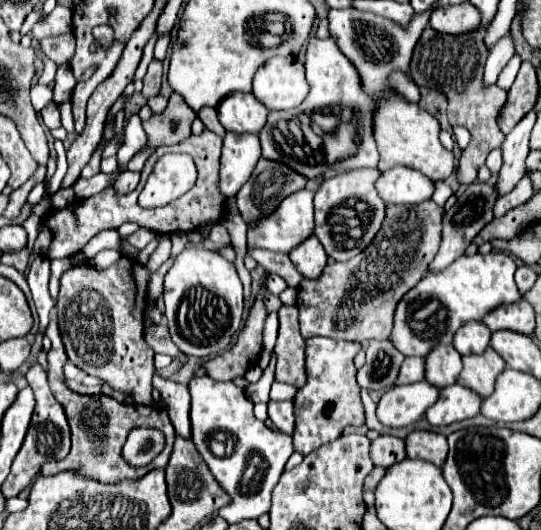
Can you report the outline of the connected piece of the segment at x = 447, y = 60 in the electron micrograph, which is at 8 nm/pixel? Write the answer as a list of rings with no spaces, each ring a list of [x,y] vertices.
[[[426,28],[422,32],[422,40],[418,40],[414,48],[410,62],[410,74],[418,86],[434,88],[448,96],[448,122],[452,126],[464,126],[472,134],[472,140],[462,152],[460,164],[456,168],[456,178],[460,184],[476,182],[476,172],[484,164],[490,150],[500,148],[500,144],[504,142],[504,134],[500,132],[496,118],[508,100],[508,92],[498,86],[482,88],[482,70],[488,58],[488,50],[482,40],[484,32],[486,28],[462,36],[450,36]]]

